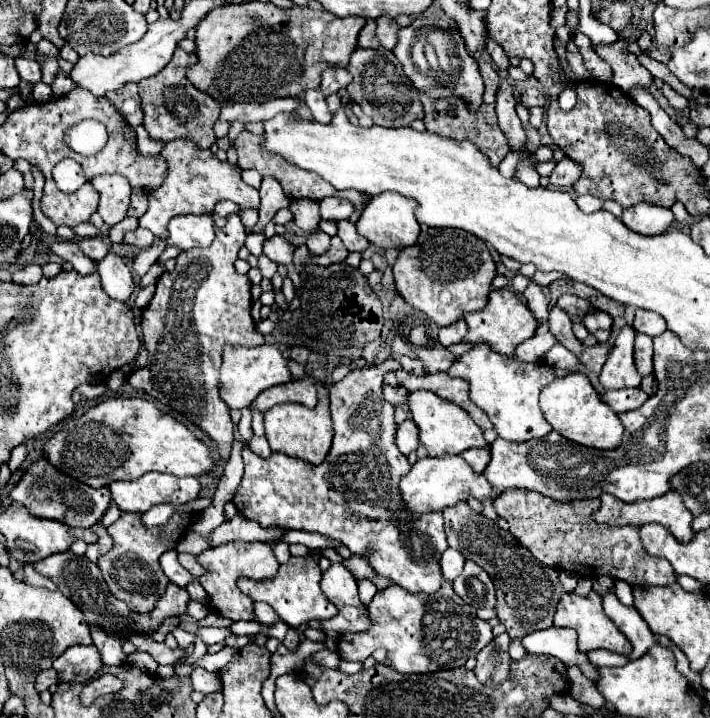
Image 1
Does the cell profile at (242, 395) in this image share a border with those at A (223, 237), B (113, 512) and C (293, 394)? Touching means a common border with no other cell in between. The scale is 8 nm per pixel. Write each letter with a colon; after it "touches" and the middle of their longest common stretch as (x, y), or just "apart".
A: touches (220, 366)
B: apart
C: touches (268, 388)

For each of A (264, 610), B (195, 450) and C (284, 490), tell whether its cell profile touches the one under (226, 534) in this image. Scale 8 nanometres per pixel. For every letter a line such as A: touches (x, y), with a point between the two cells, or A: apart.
A: apart
B: apart
C: touches (257, 522)

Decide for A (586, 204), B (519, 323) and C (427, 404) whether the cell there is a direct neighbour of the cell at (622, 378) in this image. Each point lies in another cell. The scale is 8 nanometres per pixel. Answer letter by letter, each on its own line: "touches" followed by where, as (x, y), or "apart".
A: apart
B: apart
C: apart

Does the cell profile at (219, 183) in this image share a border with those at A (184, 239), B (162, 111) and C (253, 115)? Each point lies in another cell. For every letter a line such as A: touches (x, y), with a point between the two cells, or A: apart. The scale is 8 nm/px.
A: touches (182, 215)
B: touches (188, 141)
C: apart

